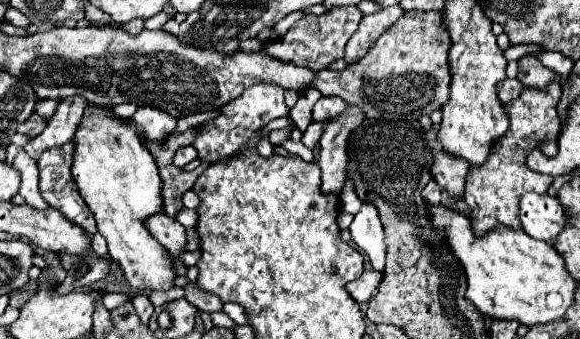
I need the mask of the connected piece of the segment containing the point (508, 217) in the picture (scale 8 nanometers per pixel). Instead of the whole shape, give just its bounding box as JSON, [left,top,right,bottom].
[465,81,561,237]

